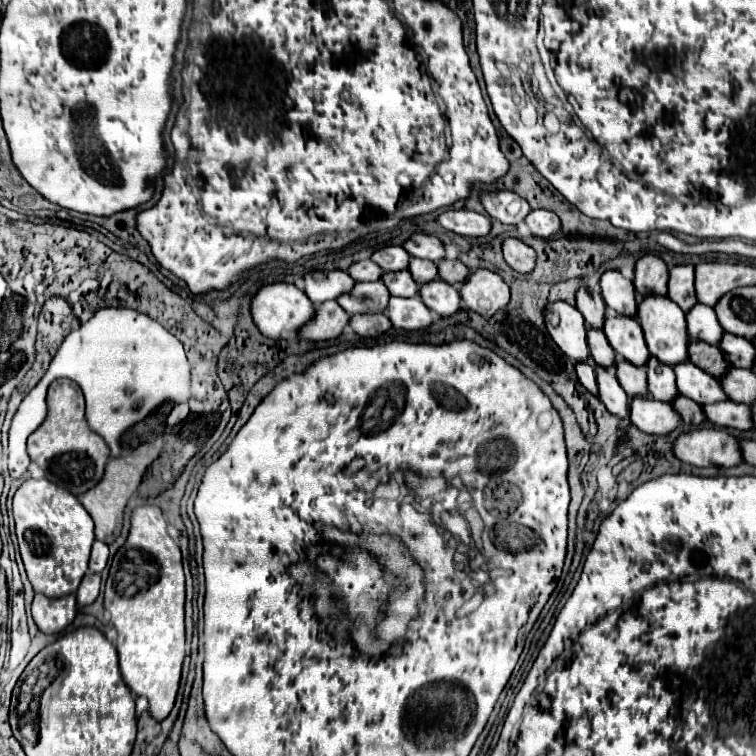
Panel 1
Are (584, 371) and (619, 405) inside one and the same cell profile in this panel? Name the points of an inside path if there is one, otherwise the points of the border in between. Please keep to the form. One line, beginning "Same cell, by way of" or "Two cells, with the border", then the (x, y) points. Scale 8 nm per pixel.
Two cells, with the border (593, 366), (596, 375), (596, 382), (598, 385), (597, 396)

